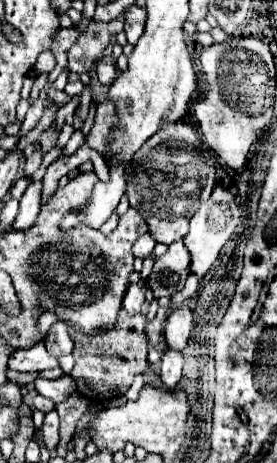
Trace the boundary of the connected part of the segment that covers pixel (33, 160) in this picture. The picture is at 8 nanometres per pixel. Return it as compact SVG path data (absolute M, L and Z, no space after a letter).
M38 147L32 153L28 153L26 163L24 163L24 175L28 175L28 177L34 175L34 171L40 167L40 163L42 163L42 149Z

